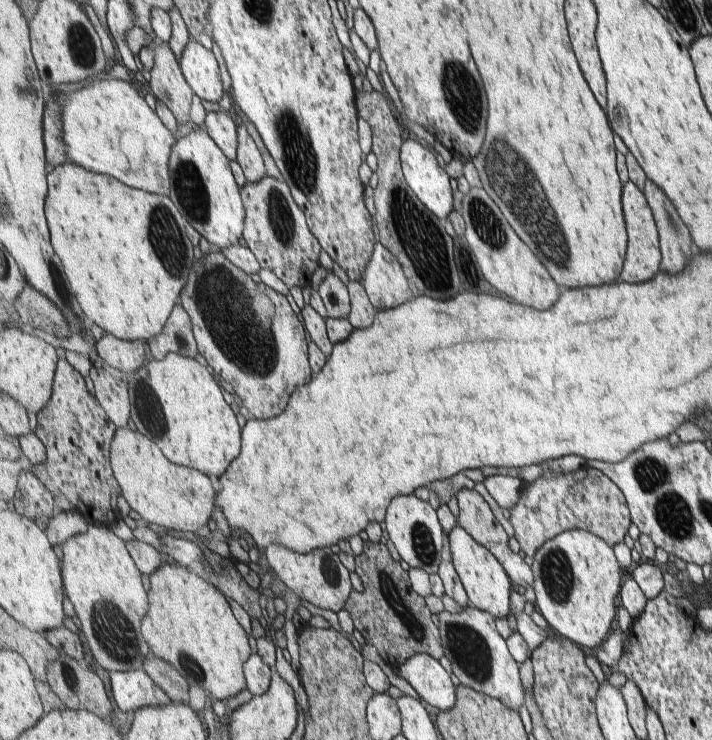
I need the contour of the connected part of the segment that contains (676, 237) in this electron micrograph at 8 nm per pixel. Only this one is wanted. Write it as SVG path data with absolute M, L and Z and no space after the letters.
M649 178L644 193L660 230L661 270L679 274L686 269L689 256L693 254L692 232L665 191Z

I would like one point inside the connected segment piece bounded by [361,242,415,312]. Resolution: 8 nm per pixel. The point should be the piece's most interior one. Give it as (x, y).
(388, 287)

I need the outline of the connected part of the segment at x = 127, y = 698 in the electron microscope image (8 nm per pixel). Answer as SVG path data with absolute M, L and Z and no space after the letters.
M143 670L110 672L111 689L120 709L137 712L143 707L170 705L172 698Z

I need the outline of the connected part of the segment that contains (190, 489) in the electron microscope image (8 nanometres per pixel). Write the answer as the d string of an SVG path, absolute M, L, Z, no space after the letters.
M118 427L112 442L111 460L125 500L144 522L159 525L168 531L195 534L211 520L217 493L209 475L171 462L161 447L138 429Z

